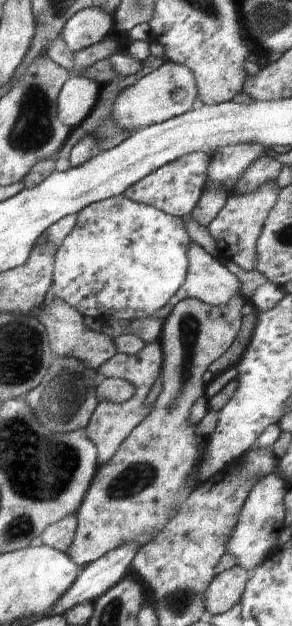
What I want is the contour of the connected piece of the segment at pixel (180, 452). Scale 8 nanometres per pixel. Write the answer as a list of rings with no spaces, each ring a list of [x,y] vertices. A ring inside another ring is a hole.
[[[234,297],[224,306],[210,306],[199,299],[187,298],[181,300],[173,311],[163,320],[159,342],[163,346],[164,363],[162,390],[152,405],[152,412],[132,431],[129,438],[120,446],[116,454],[107,462],[99,465],[95,479],[83,504],[75,513],[78,526],[71,547],[66,554],[79,568],[91,565],[94,561],[112,553],[119,546],[136,543],[139,547],[151,542],[160,534],[169,522],[173,521],[176,513],[182,509],[192,495],[194,477],[197,468],[204,461],[208,449],[209,436],[197,436],[196,425],[191,422],[192,410],[207,394],[203,384],[203,374],[212,363],[218,361],[231,349],[233,342],[239,337],[237,332],[241,328],[241,308],[243,297]]]

